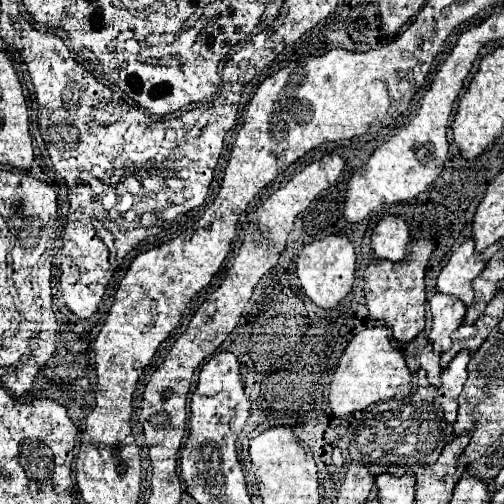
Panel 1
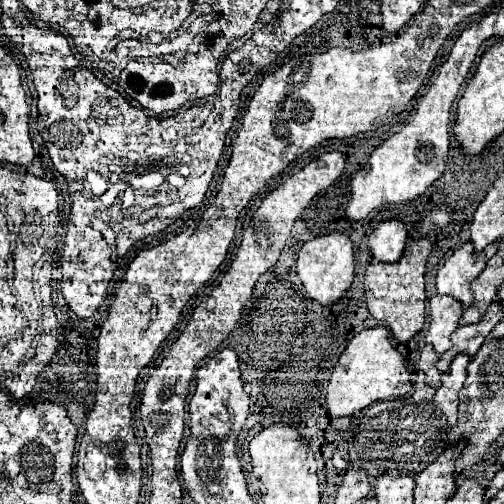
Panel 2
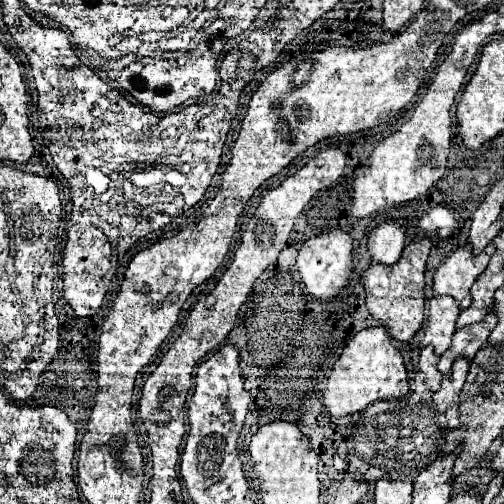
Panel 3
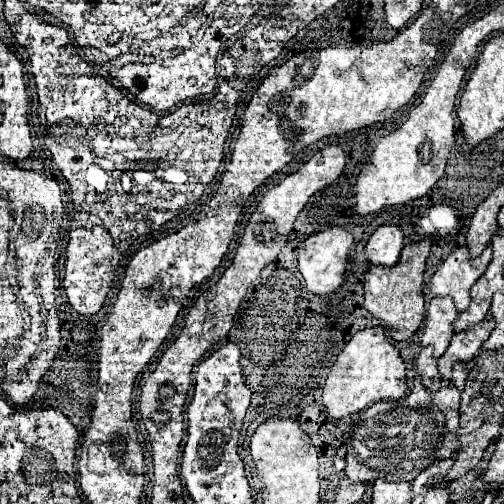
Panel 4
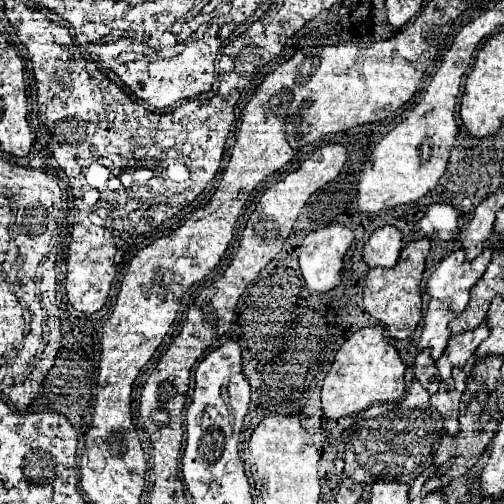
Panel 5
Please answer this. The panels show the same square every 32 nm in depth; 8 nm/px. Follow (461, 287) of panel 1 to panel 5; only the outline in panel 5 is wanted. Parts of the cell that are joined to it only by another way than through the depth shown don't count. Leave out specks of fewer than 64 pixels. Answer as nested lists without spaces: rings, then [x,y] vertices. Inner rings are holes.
[[[464,250],[444,258],[426,282],[426,294],[436,300],[448,300],[452,312],[460,314],[470,300],[470,288],[480,280],[492,252],[482,252],[472,262],[464,260]]]

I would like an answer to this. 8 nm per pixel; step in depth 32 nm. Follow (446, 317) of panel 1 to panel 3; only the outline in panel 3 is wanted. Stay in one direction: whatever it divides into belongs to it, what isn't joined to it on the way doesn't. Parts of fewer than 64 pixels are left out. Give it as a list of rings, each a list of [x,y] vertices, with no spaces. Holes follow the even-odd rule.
[[[434,296],[430,300],[430,314],[424,330],[424,346],[432,344],[434,354],[442,356],[450,348],[450,338],[454,334],[454,324],[458,320],[460,308],[452,296]]]

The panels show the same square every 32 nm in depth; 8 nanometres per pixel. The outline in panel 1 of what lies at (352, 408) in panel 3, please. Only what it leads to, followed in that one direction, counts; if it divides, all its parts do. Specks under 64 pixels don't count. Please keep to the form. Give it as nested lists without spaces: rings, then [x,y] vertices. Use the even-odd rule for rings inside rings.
[[[376,326],[358,332],[346,346],[330,382],[328,400],[334,416],[350,416],[352,412],[364,410],[380,400],[406,398],[410,392],[412,380],[404,356],[390,344],[390,330]]]

